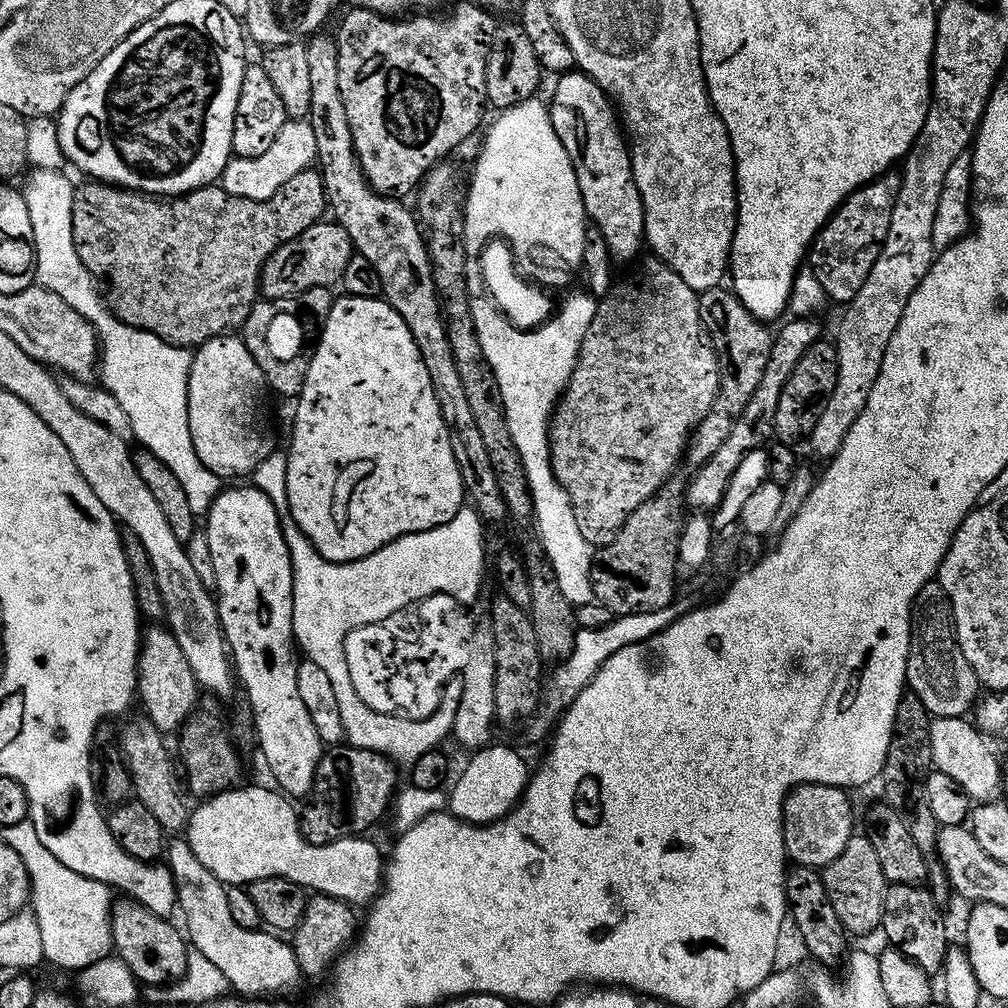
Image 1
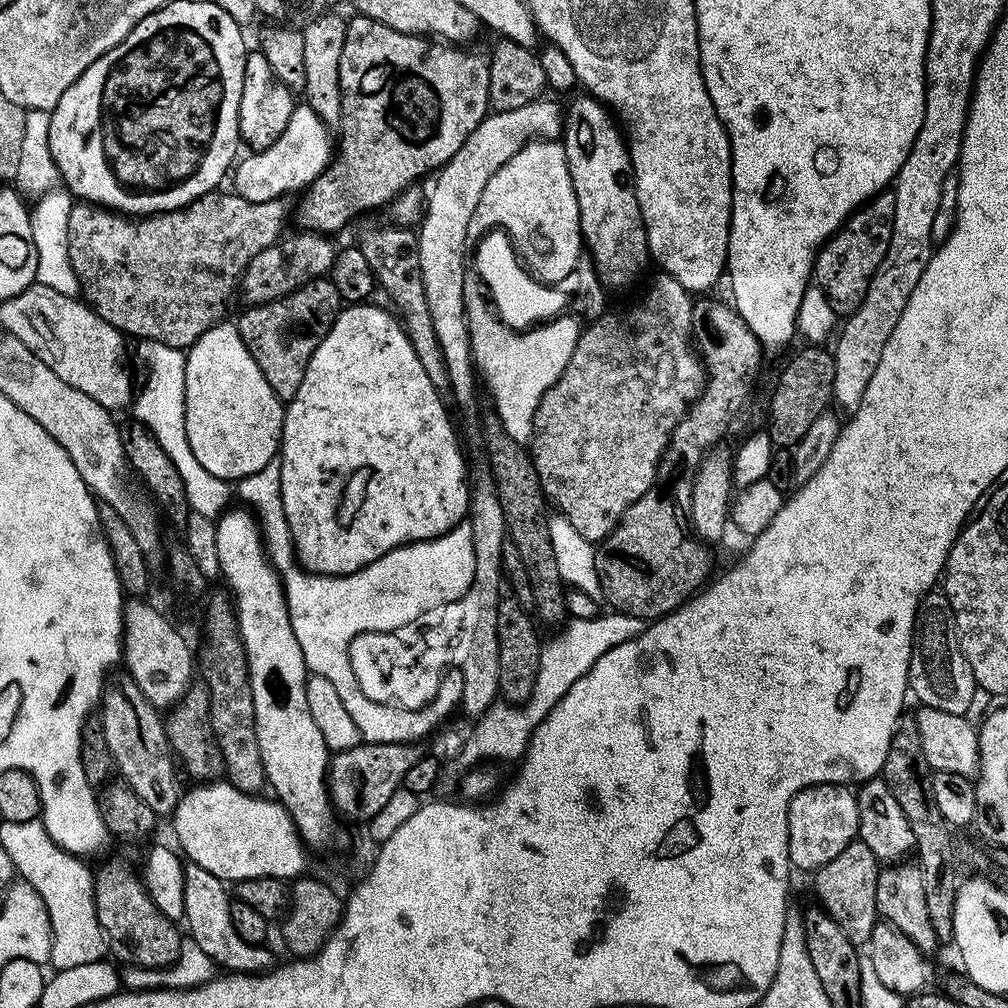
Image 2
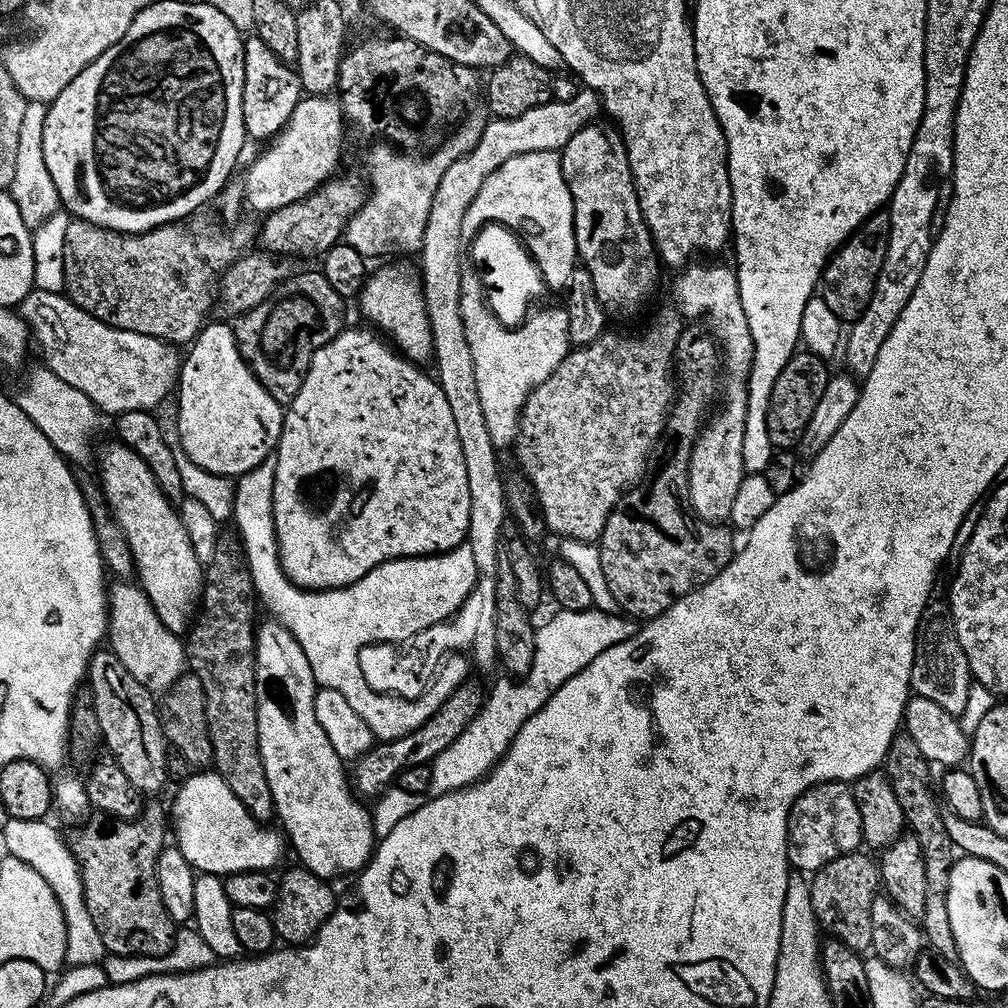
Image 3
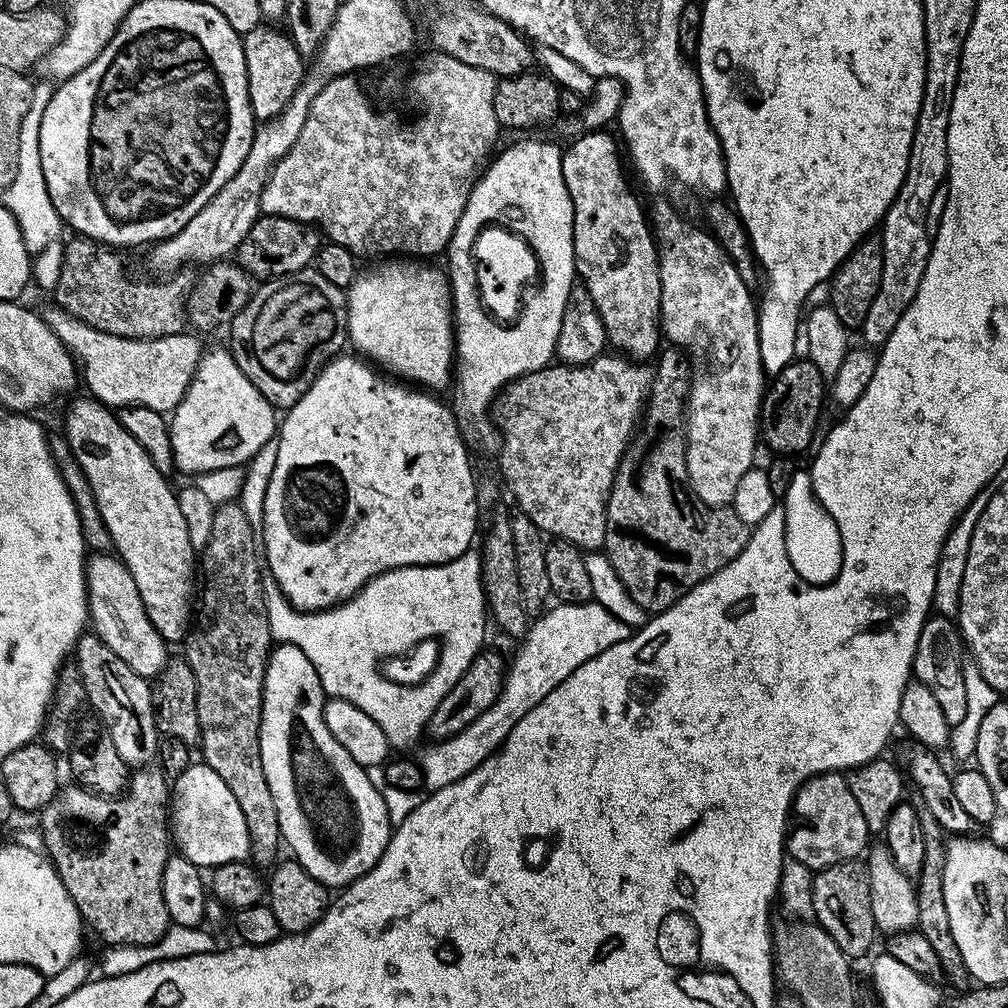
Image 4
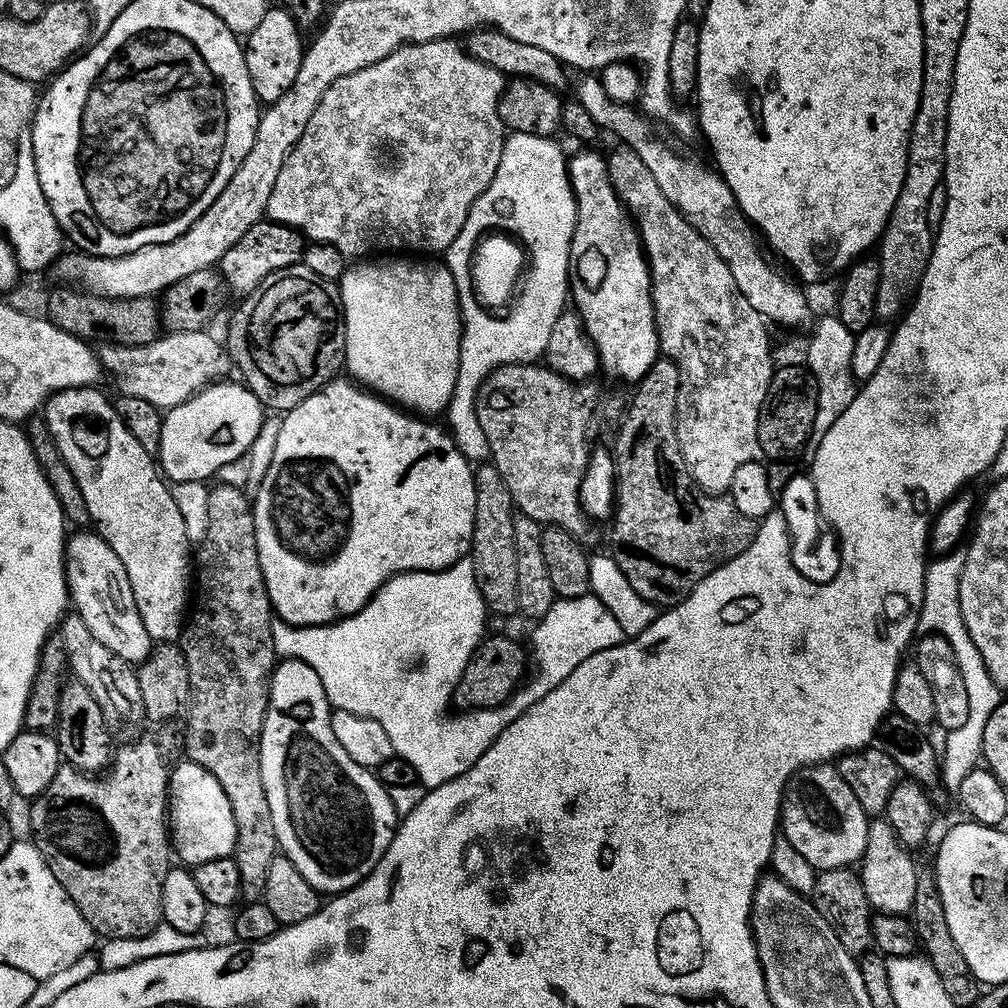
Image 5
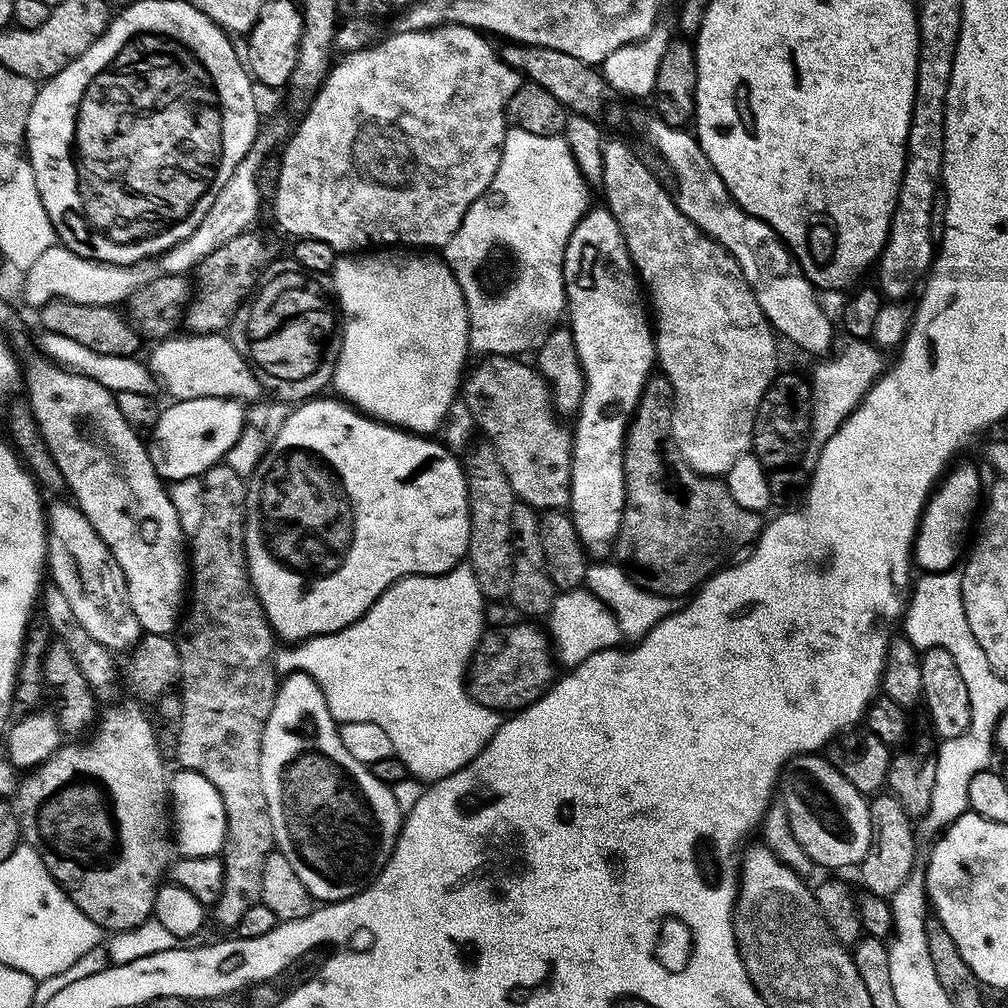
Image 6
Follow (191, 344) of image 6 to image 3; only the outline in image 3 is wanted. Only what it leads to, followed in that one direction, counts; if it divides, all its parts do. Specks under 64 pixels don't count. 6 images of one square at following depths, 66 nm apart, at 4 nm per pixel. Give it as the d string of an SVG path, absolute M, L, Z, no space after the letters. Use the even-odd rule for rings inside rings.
M33 287L25 300L19 301L18 311L25 324L31 339L40 347L44 355L43 363L62 382L70 382L74 390L82 390L86 398L96 405L101 413L112 412L119 414L126 410L156 410L156 407L173 395L177 387L177 376L180 374L182 356L167 340L159 340L146 334L134 334L134 330L118 330L82 310L74 301L68 299L64 292L51 292Z

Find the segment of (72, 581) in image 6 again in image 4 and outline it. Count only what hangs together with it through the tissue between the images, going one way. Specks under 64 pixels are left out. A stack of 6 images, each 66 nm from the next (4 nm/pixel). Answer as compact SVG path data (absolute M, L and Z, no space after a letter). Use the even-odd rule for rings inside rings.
M92 554L87 557L84 566L84 581L88 587L88 615L91 627L96 627L93 628L95 635L100 636L102 642L106 642L106 646L110 646L110 650L114 650L114 654L118 654L118 658L122 658L122 662L134 670L134 674L145 678L159 676L170 659L170 648L162 634L154 630L154 622L150 622L146 606L142 606L142 594L138 594L138 586L134 586L134 578L130 578L128 567L115 555Z

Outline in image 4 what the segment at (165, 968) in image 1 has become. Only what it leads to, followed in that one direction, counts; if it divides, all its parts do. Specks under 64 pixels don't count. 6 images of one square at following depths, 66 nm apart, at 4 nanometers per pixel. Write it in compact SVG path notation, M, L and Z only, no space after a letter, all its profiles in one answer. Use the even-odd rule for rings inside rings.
M148 766L143 770L136 770L131 773L126 791L122 798L113 798L110 796L99 796L96 792L89 792L83 786L75 786L76 788L61 787L56 797L50 801L45 808L38 813L38 831L44 837L44 848L47 857L50 859L56 872L60 875L66 890L69 892L70 898L73 899L74 906L80 911L83 923L93 928L102 939L104 944L119 945L133 944L134 947L150 947L156 944L163 935L166 934L170 921L168 919L168 911L166 910L166 902L164 901L164 891L162 890L162 878L164 877L164 867L170 855L170 784L166 779L163 771L156 766Z

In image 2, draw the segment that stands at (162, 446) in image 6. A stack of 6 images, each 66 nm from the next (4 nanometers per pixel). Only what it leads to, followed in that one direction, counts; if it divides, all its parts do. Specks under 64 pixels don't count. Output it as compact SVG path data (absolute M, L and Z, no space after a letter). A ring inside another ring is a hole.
M221 322L216 324L210 330L206 330L206 334L198 338L197 342L192 344L185 353L184 359L184 429L187 432L190 448L194 452L195 458L202 463L210 474L217 475L218 478L229 482L238 482L243 477L249 476L252 473L257 473L266 466L267 462L274 460L279 453L281 430L284 428L284 404L279 396L273 392L273 388L266 382L265 375L260 371L258 364L254 362L253 356L244 344L244 339L240 336L240 329L235 323Z

